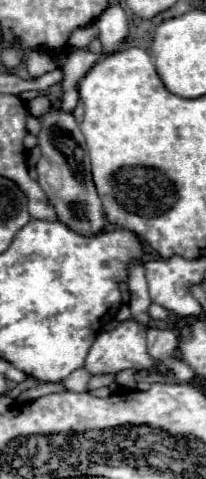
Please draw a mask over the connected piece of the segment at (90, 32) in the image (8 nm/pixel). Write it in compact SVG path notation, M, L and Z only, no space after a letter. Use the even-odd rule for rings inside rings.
M94 24L86 26L86 28L76 28L76 32L72 32L68 44L72 48L86 48L90 44L90 40L96 36L98 36L98 28Z

